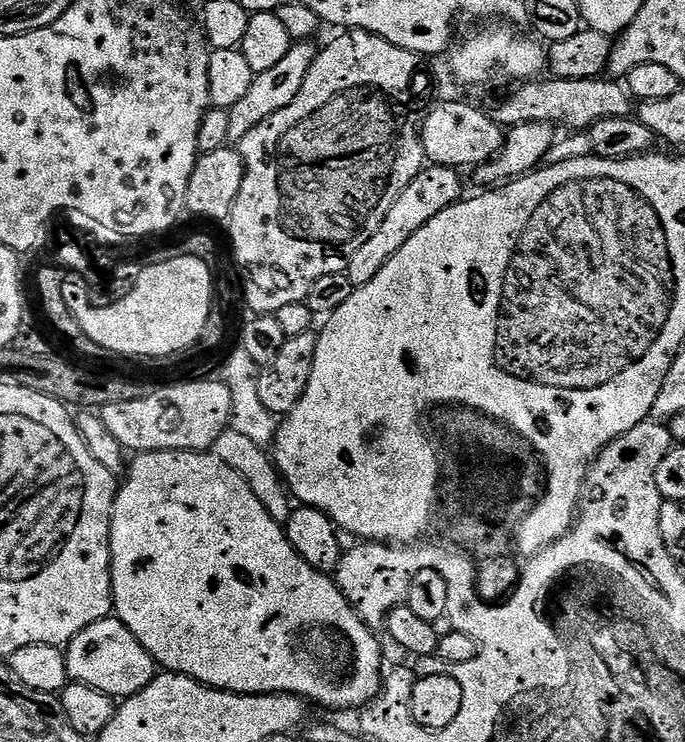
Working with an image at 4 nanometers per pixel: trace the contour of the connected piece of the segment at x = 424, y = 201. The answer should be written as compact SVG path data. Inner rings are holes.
M421 168L414 182L410 182L410 186L406 186L402 194L398 194L398 202L390 206L390 211L386 218L382 218L378 230L374 230L374 234L370 234L366 243L355 252L354 258L348 260L347 274L353 289L366 286L366 282L374 279L378 270L382 270L382 266L386 266L386 262L390 262L390 258L394 258L394 254L398 254L398 250L402 250L402 246L406 246L406 242L410 242L410 238L414 238L414 234L418 234L418 230L422 230L422 226L430 222L430 218L434 218L434 214L442 214L442 210L462 199L460 176L461 173L455 168Z

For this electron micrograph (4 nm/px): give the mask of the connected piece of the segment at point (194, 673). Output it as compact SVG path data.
M211 451L142 452L133 455L127 465L126 475L119 485L116 501L114 502L112 525L110 526L110 550L112 551L112 607L115 619L122 621L130 630L130 634L134 634L134 638L138 638L138 642L142 642L142 646L146 646L146 650L155 658L157 665L161 669L169 672L180 672L183 676L192 676L199 684L207 684L209 688L221 688L223 692L243 692L246 696L273 696L276 692L285 692L291 696L299 696L305 702L313 700L314 703L321 704L324 708L353 708L353 710L359 710L372 701L375 696L381 695L380 668L385 667L385 662L384 655L380 653L380 643L376 635L361 622L360 615L357 614L354 606L342 594L342 590L336 585L335 579L329 573L319 572L314 566L310 566L310 562L306 562L296 553L294 546L288 541L287 531L278 521L270 518L266 506L262 506L262 502L258 502L258 494L254 494L254 490L246 482L246 478L242 478L242 474L238 474L238 470L226 466L226 462L219 460Z

